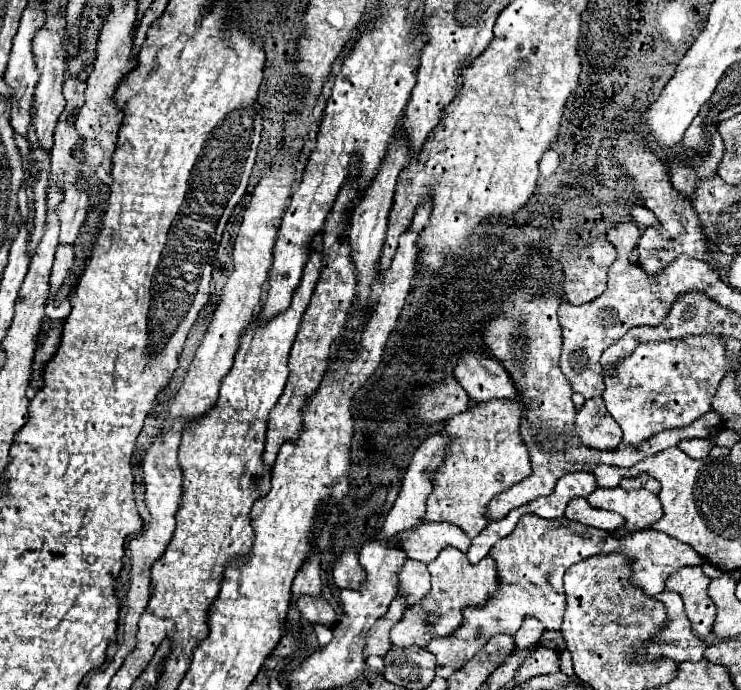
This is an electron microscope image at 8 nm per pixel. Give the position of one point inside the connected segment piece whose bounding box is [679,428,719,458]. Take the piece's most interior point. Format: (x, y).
(699, 448)

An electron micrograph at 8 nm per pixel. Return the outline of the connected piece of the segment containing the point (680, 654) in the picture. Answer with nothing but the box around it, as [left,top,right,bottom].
[647,590,707,662]

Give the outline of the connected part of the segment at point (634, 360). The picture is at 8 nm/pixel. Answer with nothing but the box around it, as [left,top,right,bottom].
[603,336,725,448]

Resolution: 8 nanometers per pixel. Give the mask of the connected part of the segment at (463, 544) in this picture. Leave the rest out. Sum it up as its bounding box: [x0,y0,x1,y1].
[401,522,471,564]

